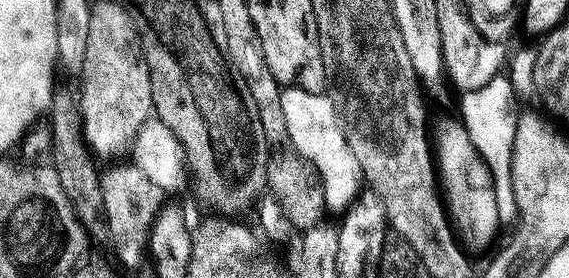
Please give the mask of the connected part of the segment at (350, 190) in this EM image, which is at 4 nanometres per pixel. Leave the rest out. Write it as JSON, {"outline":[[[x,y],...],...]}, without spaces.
{"outline":[[[298,86],[282,89],[281,96],[290,144],[310,163],[321,179],[326,211],[344,211],[352,206],[361,194],[363,179],[359,160],[355,160],[348,148],[347,136],[344,134],[338,111],[325,94],[307,92]]]}

